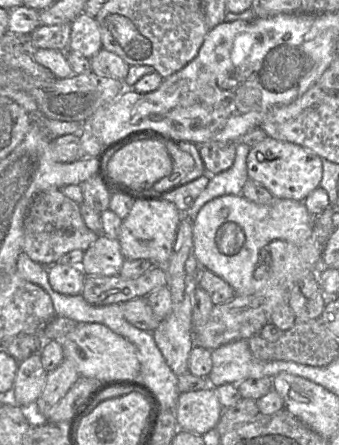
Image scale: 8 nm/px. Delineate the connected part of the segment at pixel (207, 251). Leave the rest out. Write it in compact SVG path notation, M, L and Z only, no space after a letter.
M224 195L214 198L208 201L202 206L202 208L197 213L196 217L193 219L193 245L194 245L194 255L200 265L200 267L206 268L216 274L217 276L224 279L235 291L236 295L251 295L261 289L264 285L264 279L256 280L253 273L257 266L262 265L265 258L265 251L267 250L269 256L271 252L267 249L267 245L273 240L283 240L296 245L302 245L306 240L312 235L315 224L315 218L309 213L306 206L302 201L296 201L292 199L274 199L271 204L259 205L248 199L243 195Z

